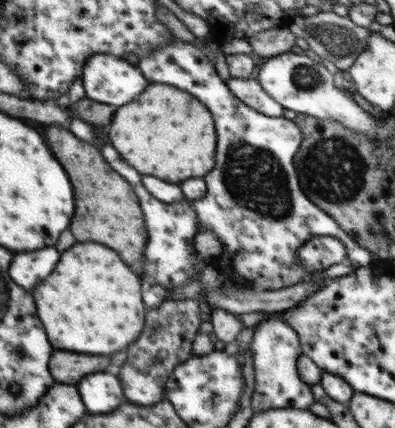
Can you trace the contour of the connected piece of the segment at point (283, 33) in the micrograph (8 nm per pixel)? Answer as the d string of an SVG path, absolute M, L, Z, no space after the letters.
M288 26L260 30L260 33L256 33L252 39L249 39L254 53L263 58L276 57L282 53L291 52L295 41L294 34Z

